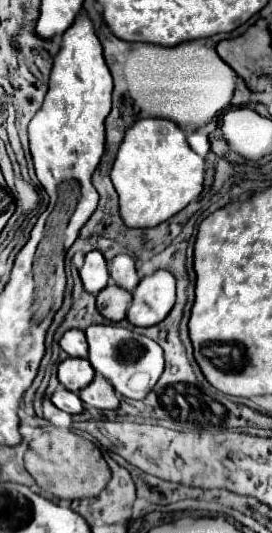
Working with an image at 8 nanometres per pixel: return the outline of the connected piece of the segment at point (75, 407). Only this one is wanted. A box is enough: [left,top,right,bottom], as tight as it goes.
[51,389,83,415]

